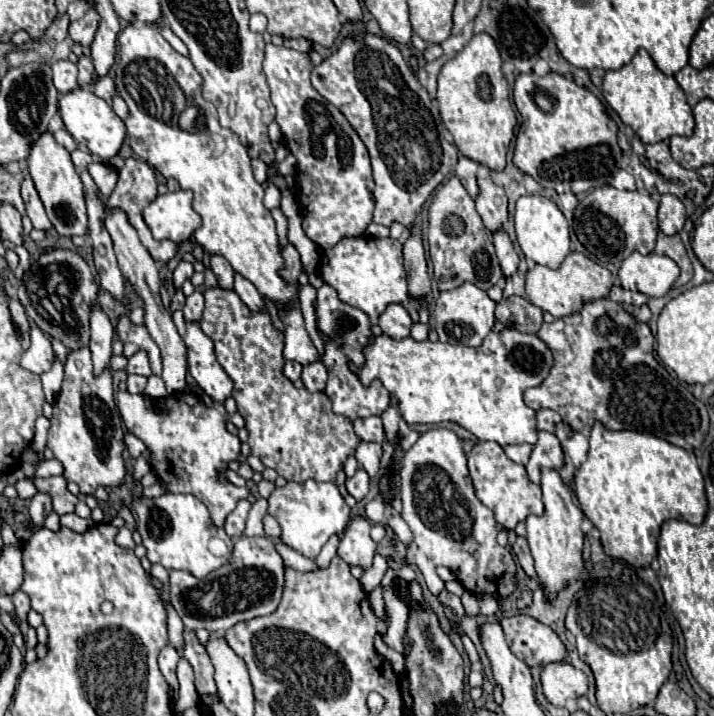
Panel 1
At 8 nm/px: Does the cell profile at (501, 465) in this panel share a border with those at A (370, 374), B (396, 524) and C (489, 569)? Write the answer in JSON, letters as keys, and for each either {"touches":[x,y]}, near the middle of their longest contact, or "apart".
{"A":{"touches":[494,442]},"B":"apart","C":{"touches":[476,493]}}

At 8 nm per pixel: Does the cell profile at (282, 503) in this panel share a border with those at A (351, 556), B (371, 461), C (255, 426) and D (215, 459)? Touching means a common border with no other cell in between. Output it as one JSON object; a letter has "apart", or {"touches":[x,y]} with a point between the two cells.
{"A":{"touches":[345,527]},"B":"apart","C":{"touches":[313,479]},"D":"apart"}

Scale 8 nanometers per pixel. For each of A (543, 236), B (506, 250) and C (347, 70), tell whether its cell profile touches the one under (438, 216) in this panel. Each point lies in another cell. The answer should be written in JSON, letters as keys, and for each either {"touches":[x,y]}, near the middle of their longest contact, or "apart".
{"A":"apart","B":{"touches":[497,257]},"C":{"touches":[438,187]}}

